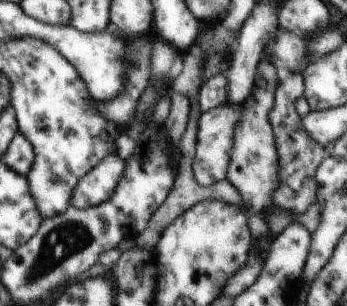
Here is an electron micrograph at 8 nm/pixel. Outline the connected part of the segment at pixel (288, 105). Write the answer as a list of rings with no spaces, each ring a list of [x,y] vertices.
[[[284,73],[275,90],[275,101],[269,112],[269,121],[274,131],[279,156],[279,187],[274,191],[273,206],[280,209],[306,212],[306,208],[316,200],[316,168],[329,152],[324,145],[311,139],[303,127],[303,119],[297,114],[294,103],[304,94],[305,82],[302,73]]]

